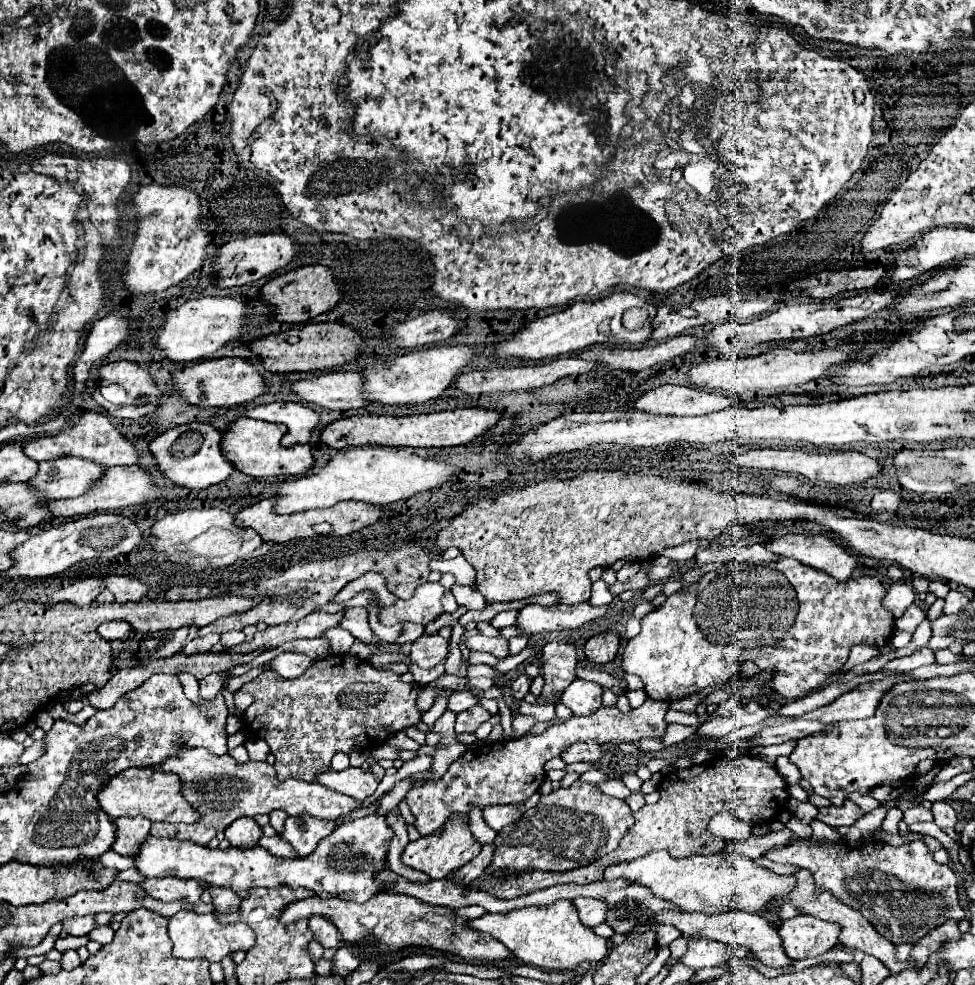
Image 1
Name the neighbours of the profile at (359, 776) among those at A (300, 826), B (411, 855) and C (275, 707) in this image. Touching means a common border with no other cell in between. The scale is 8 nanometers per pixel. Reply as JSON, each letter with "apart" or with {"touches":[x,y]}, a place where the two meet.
{"A":"apart","B":"apart","C":{"touches":[321,773]}}

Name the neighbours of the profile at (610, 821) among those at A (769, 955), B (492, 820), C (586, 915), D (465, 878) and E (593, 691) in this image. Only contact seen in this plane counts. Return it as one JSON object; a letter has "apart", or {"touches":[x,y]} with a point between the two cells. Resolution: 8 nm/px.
{"A":"apart","B":{"touches":[521,816]},"C":"apart","D":{"touches":[492,856]},"E":"apart"}

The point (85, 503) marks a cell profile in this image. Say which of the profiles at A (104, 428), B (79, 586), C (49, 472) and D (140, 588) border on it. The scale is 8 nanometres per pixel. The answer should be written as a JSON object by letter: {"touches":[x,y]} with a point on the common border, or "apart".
{"A":{"touches":[120,465]},"B":"apart","C":{"touches":[84,493]},"D":"apart"}

